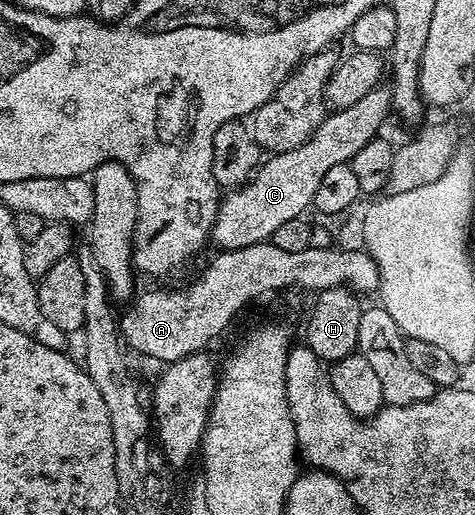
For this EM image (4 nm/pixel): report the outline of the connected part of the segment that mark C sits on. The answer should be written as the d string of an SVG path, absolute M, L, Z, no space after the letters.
M386 85L373 87L356 105L327 114L314 136L296 149L271 154L242 186L227 190L221 196L212 232L212 243L223 251L243 249L258 242L269 241L272 233L287 221L301 219L311 210L316 189L328 169L349 163L356 153L372 139L379 138L386 114L391 114L391 88Z

